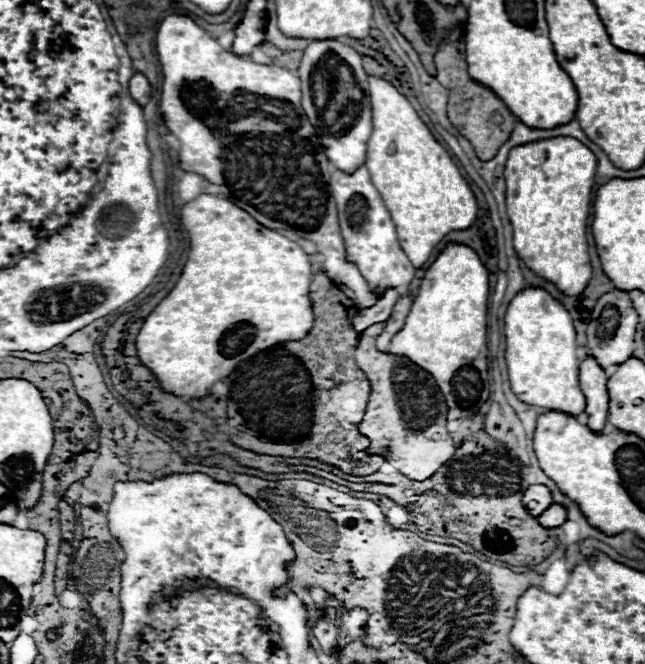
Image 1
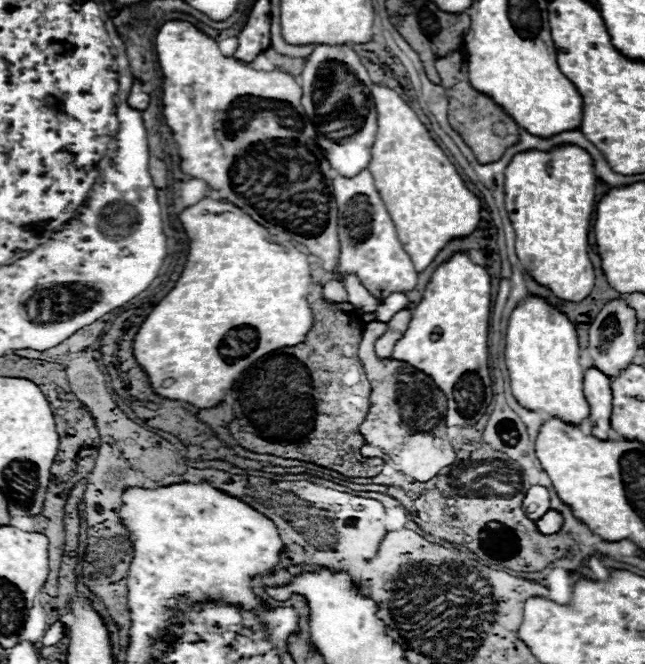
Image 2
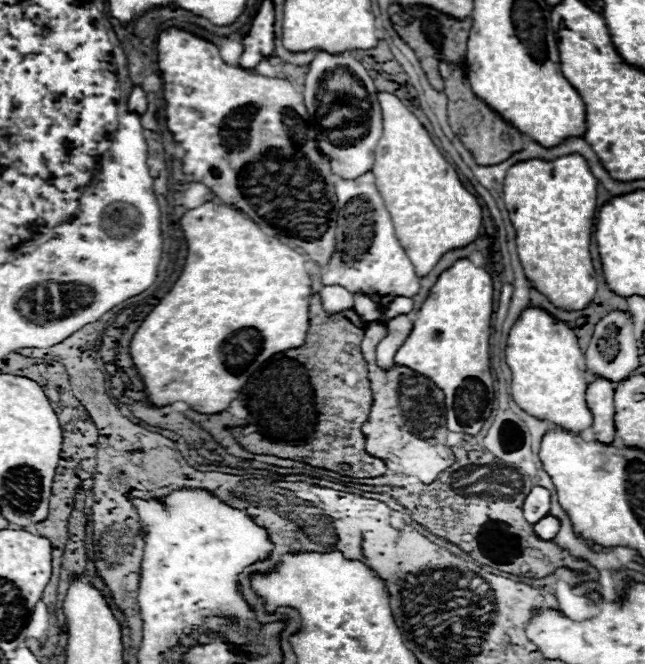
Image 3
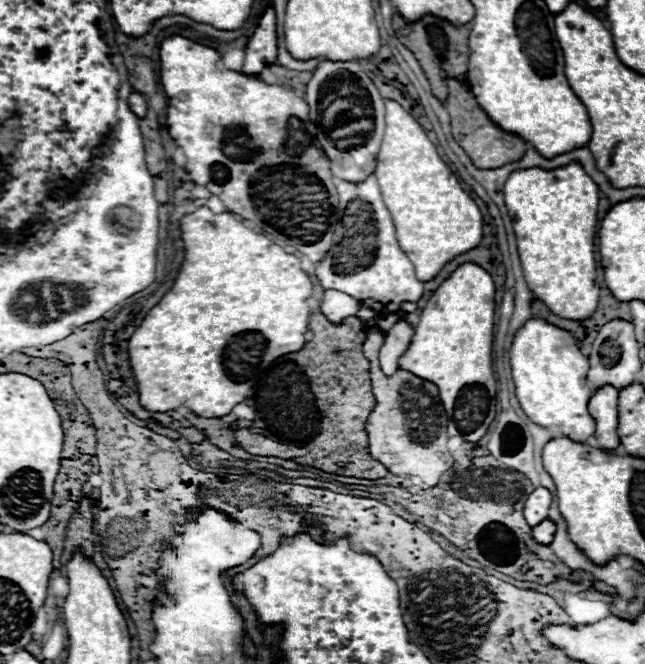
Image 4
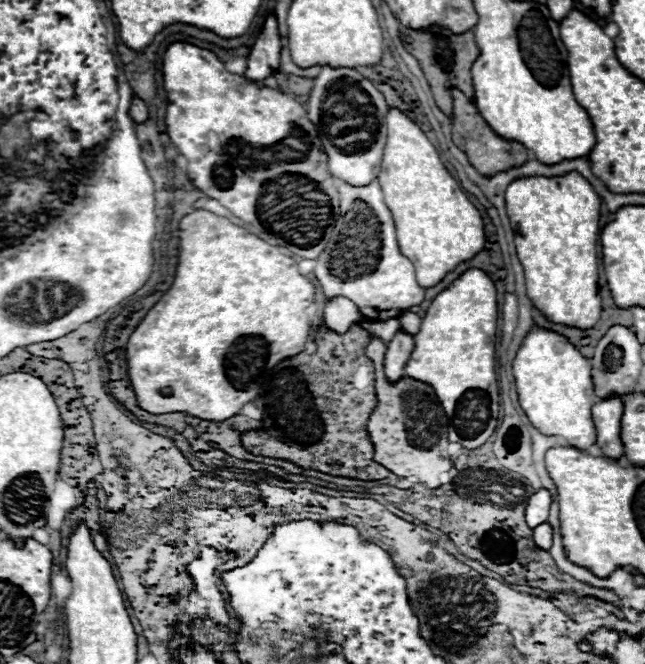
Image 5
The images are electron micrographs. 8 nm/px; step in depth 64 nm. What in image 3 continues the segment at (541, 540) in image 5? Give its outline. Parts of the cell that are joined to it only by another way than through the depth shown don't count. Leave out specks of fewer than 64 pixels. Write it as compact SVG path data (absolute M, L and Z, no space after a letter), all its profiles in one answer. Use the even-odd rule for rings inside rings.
M544 516L540 522L534 524L534 532L542 538L542 540L552 540L560 530L560 520L554 516Z

